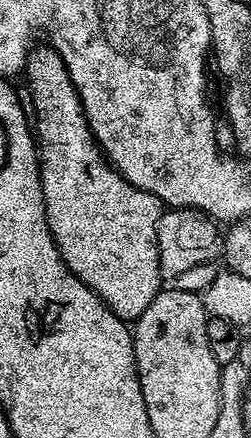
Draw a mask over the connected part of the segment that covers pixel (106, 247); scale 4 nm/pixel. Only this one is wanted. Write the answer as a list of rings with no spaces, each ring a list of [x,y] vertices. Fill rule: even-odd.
[[[49,45],[36,46],[28,54],[25,68],[35,111],[33,129],[42,185],[43,205],[51,237],[68,271],[97,293],[103,303],[123,322],[139,319],[159,294],[163,280],[159,265],[157,223],[163,212],[159,196],[133,186],[104,157],[87,123],[86,108],[75,88],[63,58]]]

